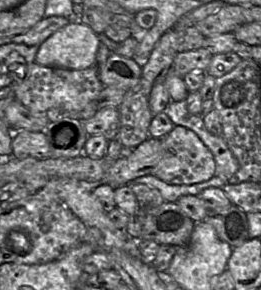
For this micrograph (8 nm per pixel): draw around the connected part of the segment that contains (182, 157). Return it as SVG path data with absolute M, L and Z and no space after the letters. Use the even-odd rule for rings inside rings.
M175 126L161 141L162 158L152 175L171 185L194 185L215 176L216 164L212 153L192 130Z

